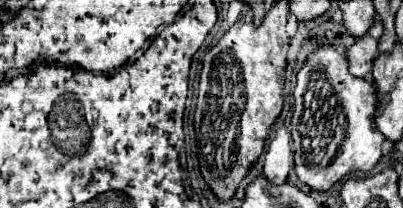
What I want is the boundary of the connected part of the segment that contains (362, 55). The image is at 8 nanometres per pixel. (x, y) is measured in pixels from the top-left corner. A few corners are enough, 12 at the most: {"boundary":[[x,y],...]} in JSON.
{"boundary":[[377,19],[347,51],[351,75],[369,75],[383,27]]}

